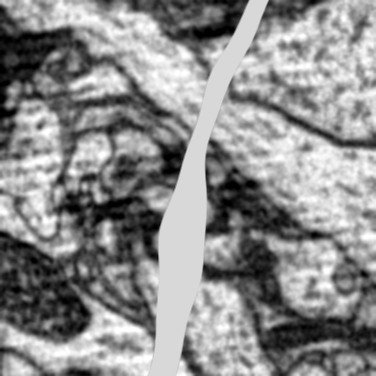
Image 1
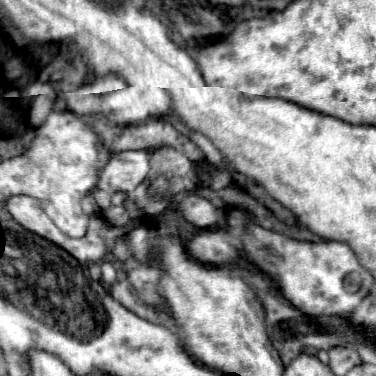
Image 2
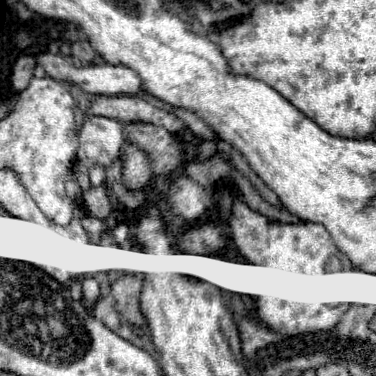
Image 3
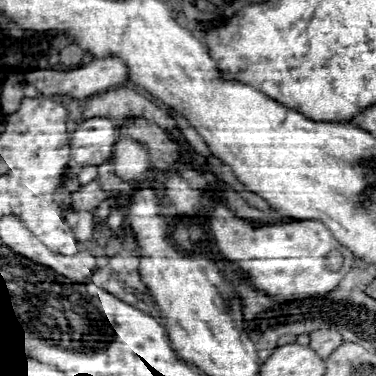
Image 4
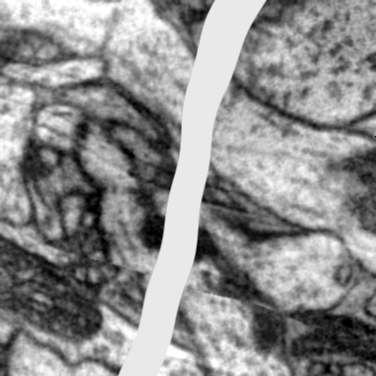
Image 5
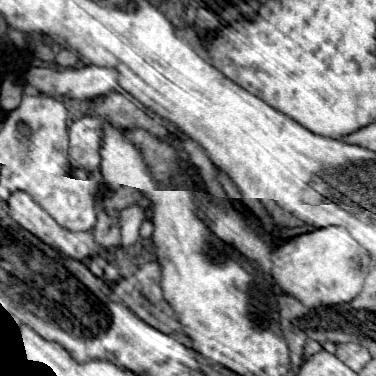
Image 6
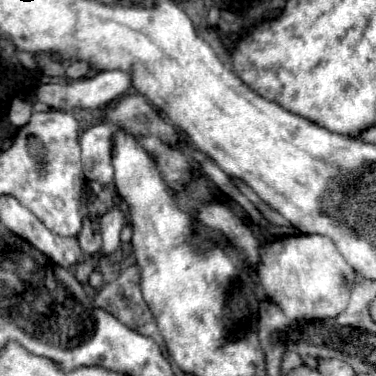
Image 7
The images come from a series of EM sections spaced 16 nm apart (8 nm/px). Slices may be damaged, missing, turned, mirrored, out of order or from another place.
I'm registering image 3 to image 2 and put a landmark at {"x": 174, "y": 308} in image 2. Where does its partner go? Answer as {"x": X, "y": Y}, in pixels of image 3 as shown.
{"x": 155, "y": 331}

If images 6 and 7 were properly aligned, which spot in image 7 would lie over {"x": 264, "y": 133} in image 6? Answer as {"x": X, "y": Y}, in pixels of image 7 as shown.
{"x": 276, "y": 142}

